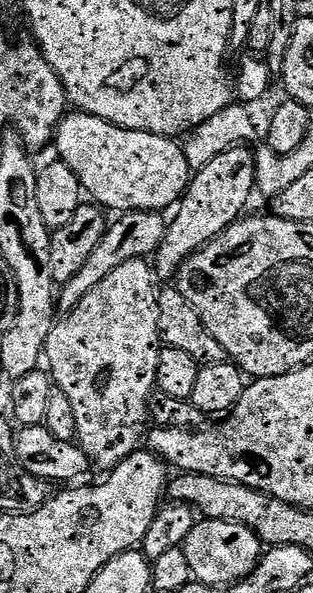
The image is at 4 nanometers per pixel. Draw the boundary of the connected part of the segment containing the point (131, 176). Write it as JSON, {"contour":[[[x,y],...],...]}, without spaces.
{"contour":[[[69,113],[55,128],[56,143],[60,162],[69,168],[72,178],[81,182],[94,204],[117,211],[113,213],[172,208],[189,185],[191,168],[182,144],[168,135],[125,129],[94,115]]]}

